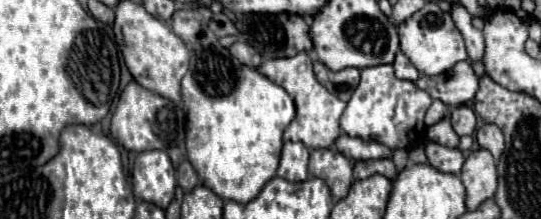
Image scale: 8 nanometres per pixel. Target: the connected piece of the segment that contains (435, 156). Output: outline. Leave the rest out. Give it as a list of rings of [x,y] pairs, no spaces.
[[[425,142],[425,154],[433,168],[447,172],[447,174],[459,174],[461,166],[465,162],[461,150],[457,148],[445,148],[437,142]]]

